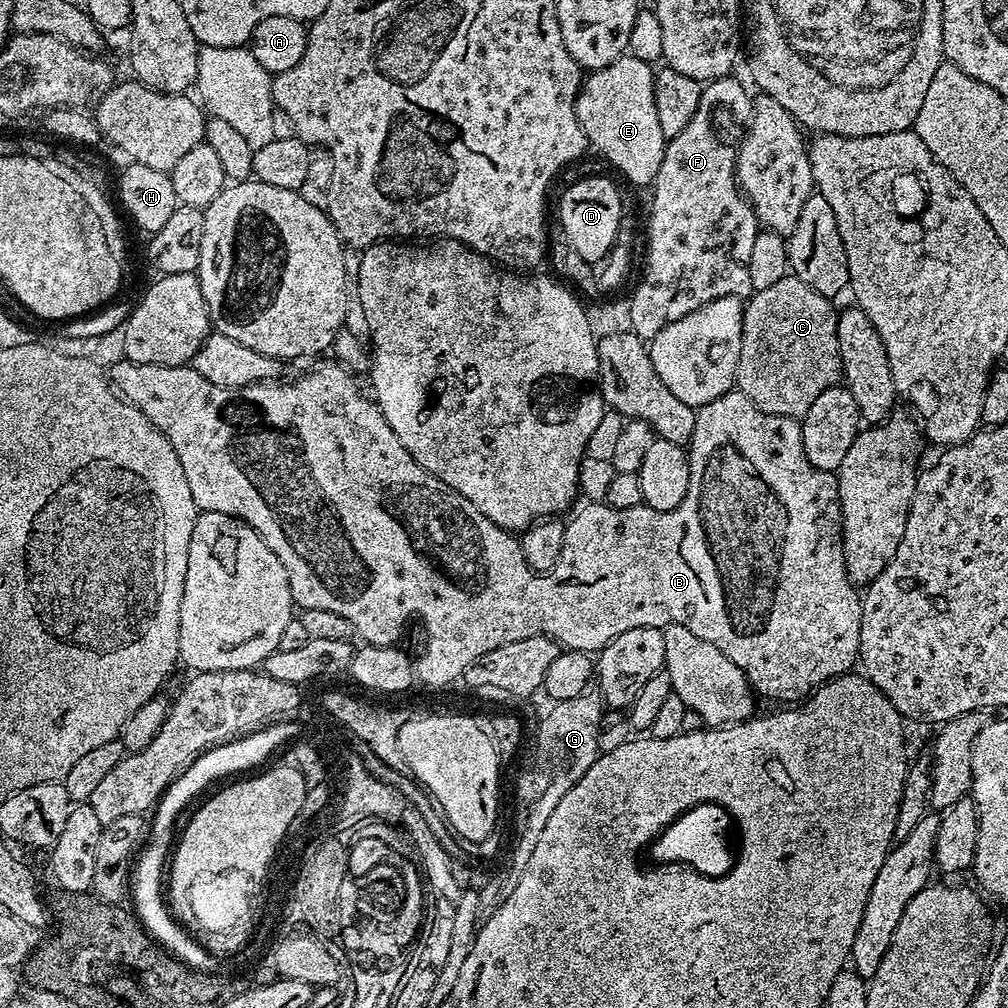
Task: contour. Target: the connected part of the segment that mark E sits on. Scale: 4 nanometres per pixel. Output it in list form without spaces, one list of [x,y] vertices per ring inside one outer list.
[[[630,54],[619,56],[610,66],[597,68],[592,76],[583,83],[582,91],[577,97],[579,122],[588,135],[589,145],[597,148],[626,179],[632,184],[651,185],[662,166],[666,138],[662,134],[662,126],[658,126],[658,110],[654,104],[653,65],[642,62],[642,58],[634,58]]]

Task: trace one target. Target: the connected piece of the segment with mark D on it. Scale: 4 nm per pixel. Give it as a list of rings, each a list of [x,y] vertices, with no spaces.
[[[588,176],[585,180],[576,180],[560,196],[558,226],[564,231],[570,246],[578,250],[588,266],[600,260],[615,245],[619,220],[624,212],[621,197],[622,192],[616,189],[615,182],[604,176]]]

